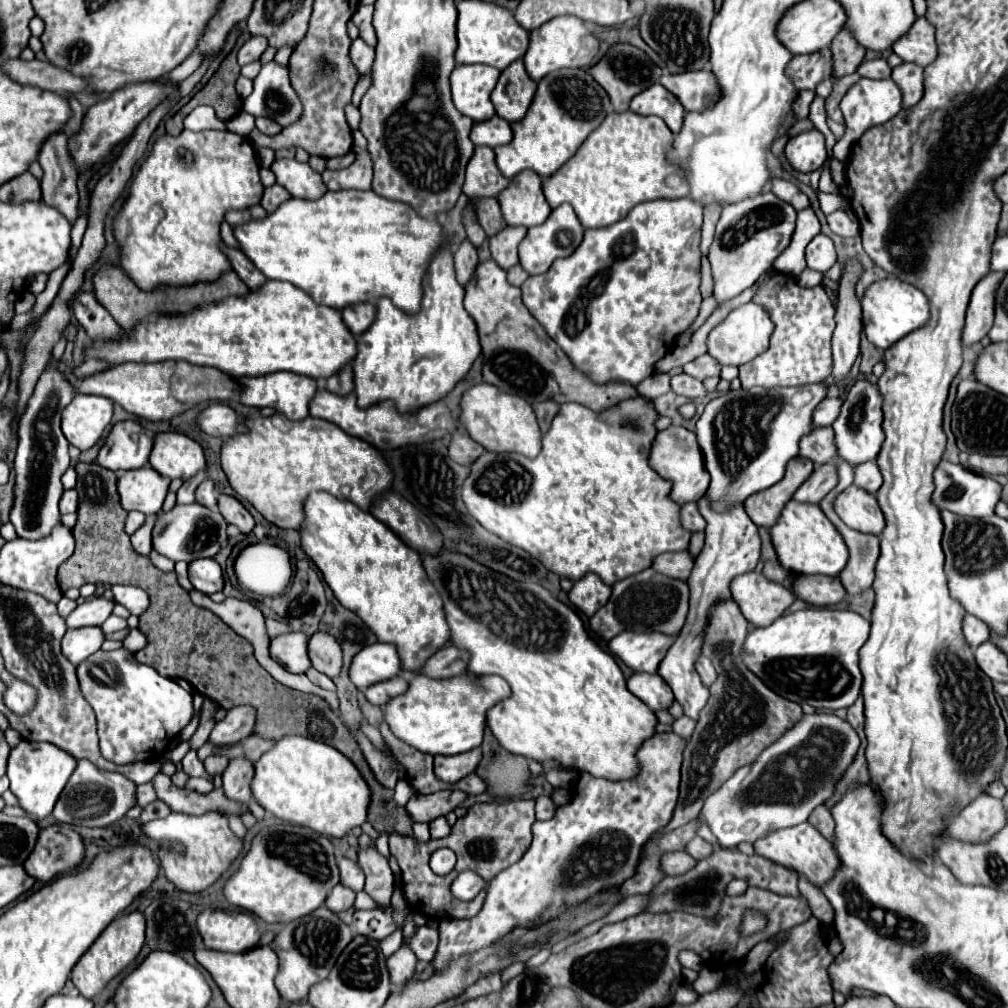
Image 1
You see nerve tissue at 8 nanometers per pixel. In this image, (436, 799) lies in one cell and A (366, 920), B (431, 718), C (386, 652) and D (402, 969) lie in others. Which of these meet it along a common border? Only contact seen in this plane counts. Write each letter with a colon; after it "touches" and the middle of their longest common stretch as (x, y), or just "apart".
A: apart
B: apart
C: apart
D: apart

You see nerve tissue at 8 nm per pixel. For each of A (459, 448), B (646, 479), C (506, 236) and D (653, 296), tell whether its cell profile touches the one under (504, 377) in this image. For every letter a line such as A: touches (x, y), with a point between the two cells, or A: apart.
A: apart
B: touches (597, 411)
C: touches (498, 264)
D: touches (562, 348)

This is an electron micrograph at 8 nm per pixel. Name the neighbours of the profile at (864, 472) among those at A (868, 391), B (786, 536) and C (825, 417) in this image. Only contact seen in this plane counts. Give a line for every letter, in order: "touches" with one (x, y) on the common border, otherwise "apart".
A: touches (864, 462)
B: apart
C: apart

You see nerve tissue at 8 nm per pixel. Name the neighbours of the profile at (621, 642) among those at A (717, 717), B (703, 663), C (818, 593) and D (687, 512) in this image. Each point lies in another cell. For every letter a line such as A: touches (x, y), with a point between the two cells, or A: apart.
A: apart
B: apart
C: apart
D: apart

